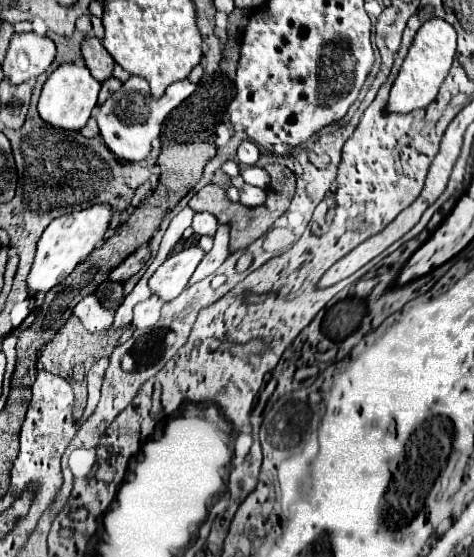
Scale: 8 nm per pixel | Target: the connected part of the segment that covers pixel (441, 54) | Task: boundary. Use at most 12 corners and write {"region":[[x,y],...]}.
{"region":[[443,19],[421,25],[389,97],[391,113],[427,107],[457,49]]}

